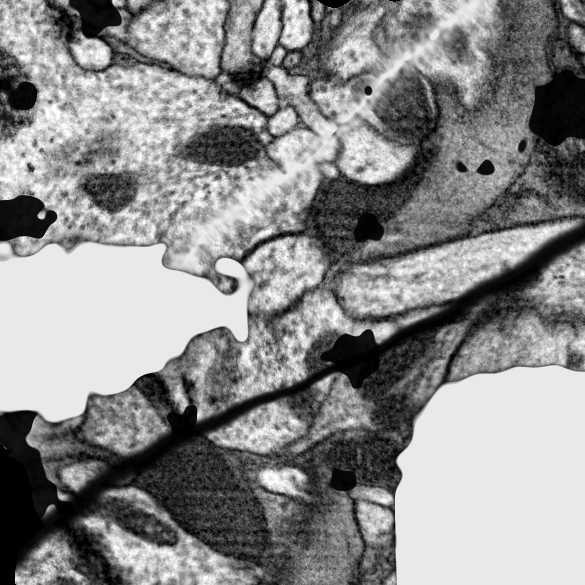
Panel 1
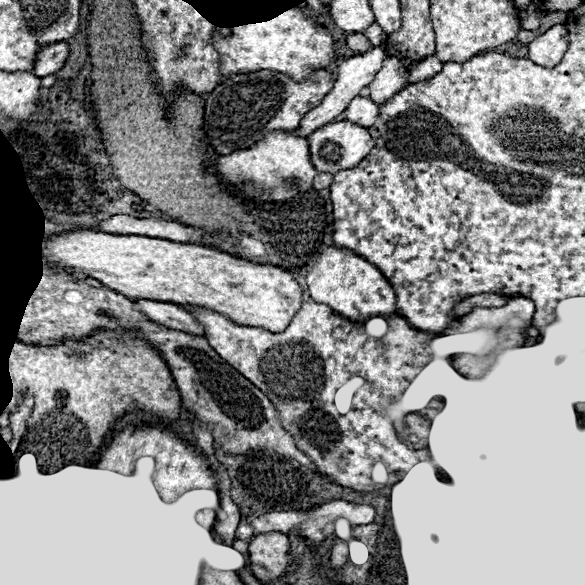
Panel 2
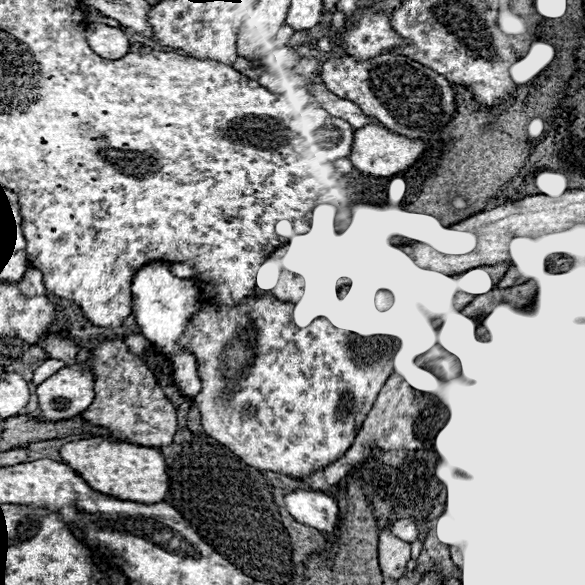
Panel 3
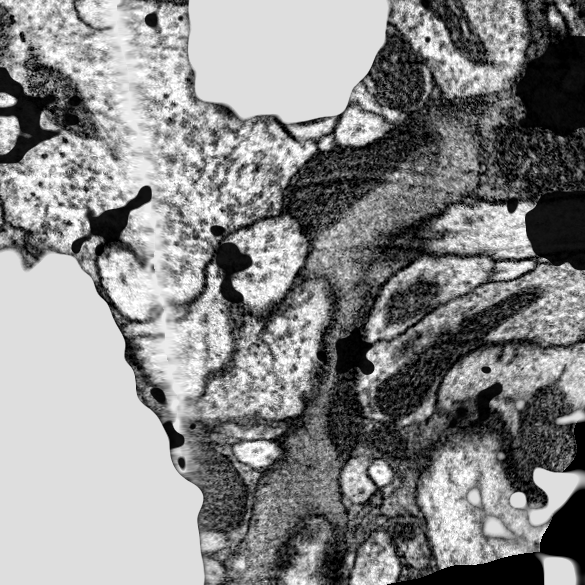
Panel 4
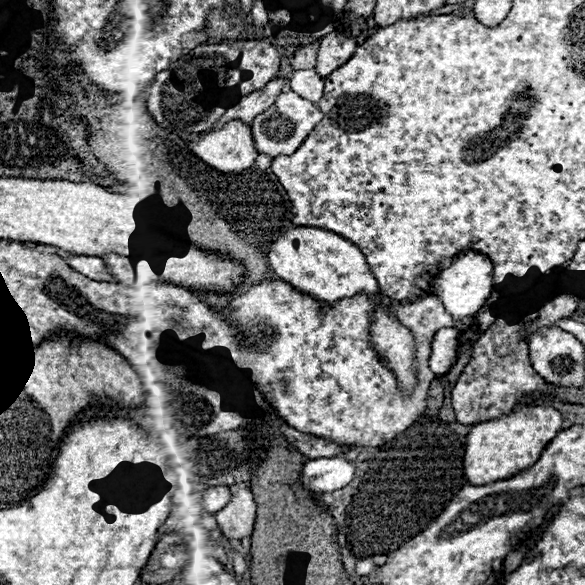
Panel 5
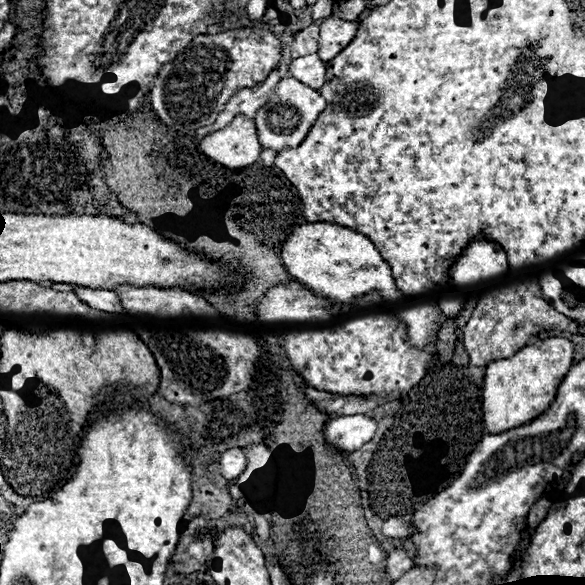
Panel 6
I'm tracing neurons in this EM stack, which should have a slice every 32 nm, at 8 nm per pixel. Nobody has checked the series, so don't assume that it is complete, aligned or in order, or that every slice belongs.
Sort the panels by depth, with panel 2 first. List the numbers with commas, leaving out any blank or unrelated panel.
2, 1, 3, 5, 6, 4

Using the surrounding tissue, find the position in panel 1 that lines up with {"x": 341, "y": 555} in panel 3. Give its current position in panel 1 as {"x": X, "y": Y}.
{"x": 314, "y": 517}

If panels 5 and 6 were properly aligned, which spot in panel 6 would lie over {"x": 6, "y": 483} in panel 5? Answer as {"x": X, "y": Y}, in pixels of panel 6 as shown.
{"x": 28, "y": 475}

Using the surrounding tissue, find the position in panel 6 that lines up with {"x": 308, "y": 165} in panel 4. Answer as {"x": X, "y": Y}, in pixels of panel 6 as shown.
{"x": 282, "y": 179}

